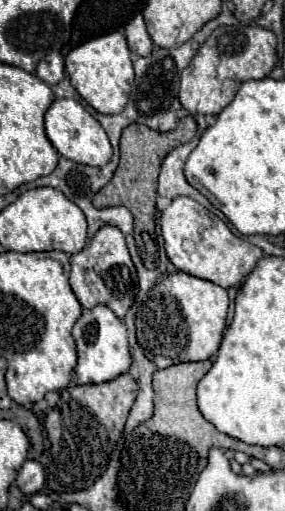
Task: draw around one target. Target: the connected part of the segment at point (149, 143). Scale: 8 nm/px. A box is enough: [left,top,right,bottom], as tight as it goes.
[92,115,196,235]

